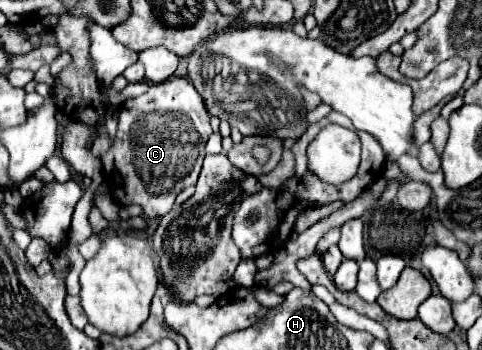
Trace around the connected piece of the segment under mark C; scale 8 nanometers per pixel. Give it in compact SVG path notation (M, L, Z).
M185 78L153 84L143 96L123 102L113 148L101 156L111 194L121 204L139 204L147 218L165 216L173 208L177 190L197 182L209 134L209 112Z

